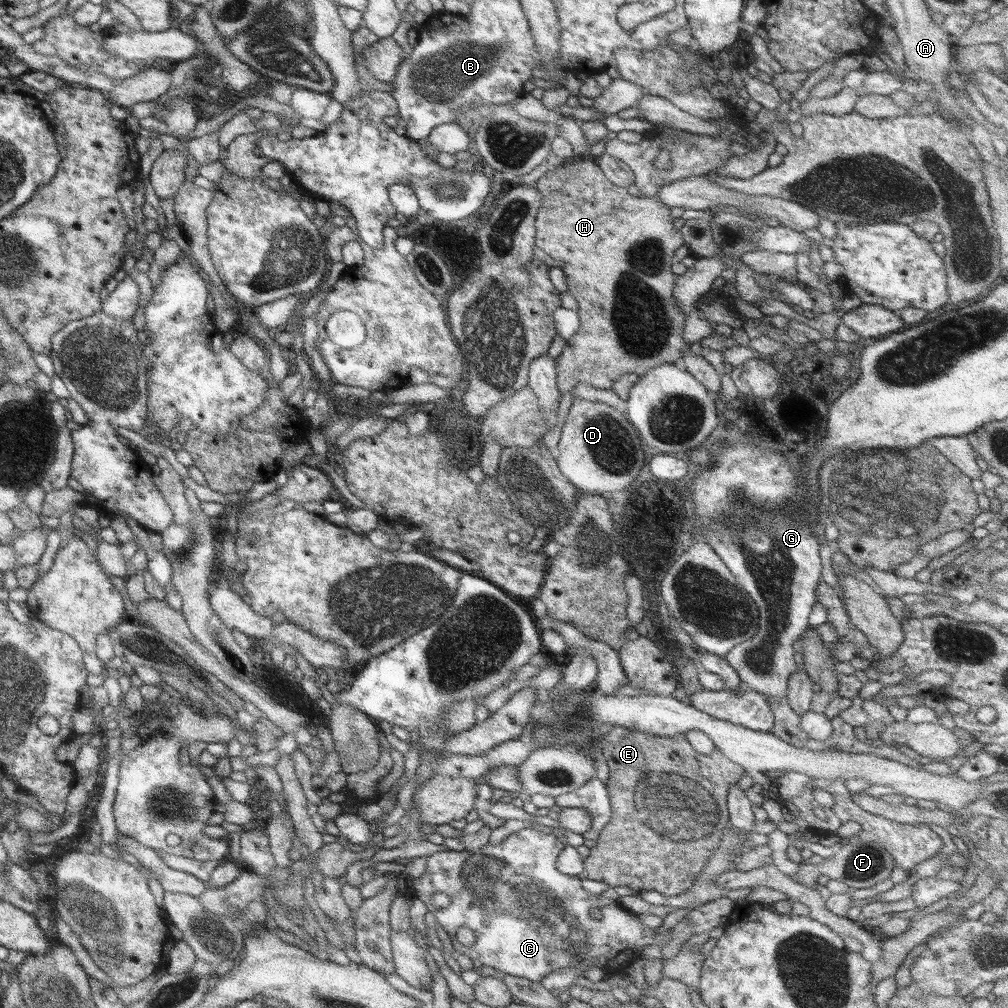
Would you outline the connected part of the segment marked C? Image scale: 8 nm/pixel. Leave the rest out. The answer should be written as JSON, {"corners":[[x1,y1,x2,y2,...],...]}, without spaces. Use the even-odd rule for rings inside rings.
{"corners":[[533,827,524,828,515,831,514,833,510,833,506,838,503,838,497,844,480,846,478,849,473,850,465,850,462,851,452,851,447,849,445,851,437,851,426,857,426,865,425,872,418,878,411,879,411,890,413,890,413,895,415,898,419,899,428,910,429,913,432,913,436,923,439,924,439,927,443,928,449,937,450,942,453,944,452,948,455,953,463,956,467,956,469,959,475,959,481,963,483,966,489,966,489,968,493,967,498,975,509,975,515,976,517,978,524,978,525,980,529,980,531,982,538,982,543,978,543,976,547,976,550,972,560,972,562,970,580,970,580,974,585,974,585,970,595,966,595,968,599,968,604,973,614,973,618,970,621,970,628,966,633,959,639,957,639,952,648,944,655,944,655,946,662,946,662,944,666,944,670,939,671,929,663,930,663,932,657,932,656,929,649,929,639,921,639,918,635,913,631,913,626,909,619,906,613,899,605,898,601,894,600,895,590,895,587,894,582,888,580,879,576,876,565,876,565,874,561,874,555,866,556,856,561,852,563,848,563,844,551,834,541,833,541,831,537,831],[437,892,443,892,443,894,447,894,450,897,451,903,445,908,435,908,432,903,433,894,437,894],[465,927,473,929,476,942,472,944,469,948,459,944,456,942,455,931,458,928]]}

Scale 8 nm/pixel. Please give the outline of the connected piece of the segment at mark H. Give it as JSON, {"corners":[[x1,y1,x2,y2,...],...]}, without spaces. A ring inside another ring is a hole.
{"corners":[[587,156,567,160,558,167,549,167,547,173,535,182,533,188,541,196,541,205,534,223,534,246,537,246,555,262,561,264,559,268,564,272,567,292,577,301,578,329,566,340,566,345,556,358,556,389,558,390,559,400,562,394,569,394,578,384,586,384,595,388,595,390,607,390,620,376,645,374,650,368,658,364,673,364,673,361,677,358,682,358,682,352,687,348,682,339,685,315,679,311,672,297,672,288,676,276,671,272,670,266,674,263,673,254,679,246,683,245,683,240,679,232,673,229,673,219,667,206,661,205,657,201,657,196,640,196,639,198,630,196,625,189,614,186,607,181,593,159]]}

